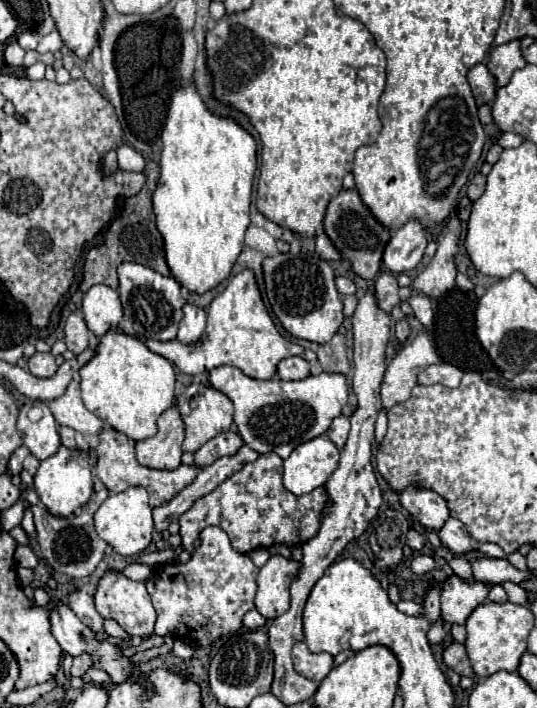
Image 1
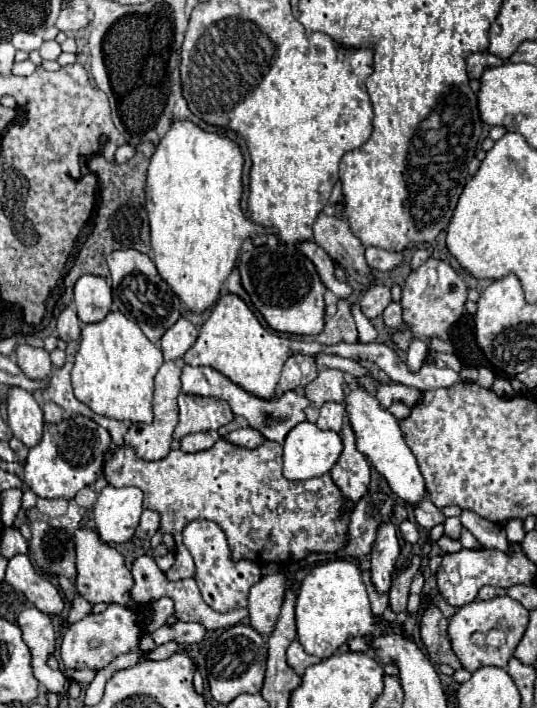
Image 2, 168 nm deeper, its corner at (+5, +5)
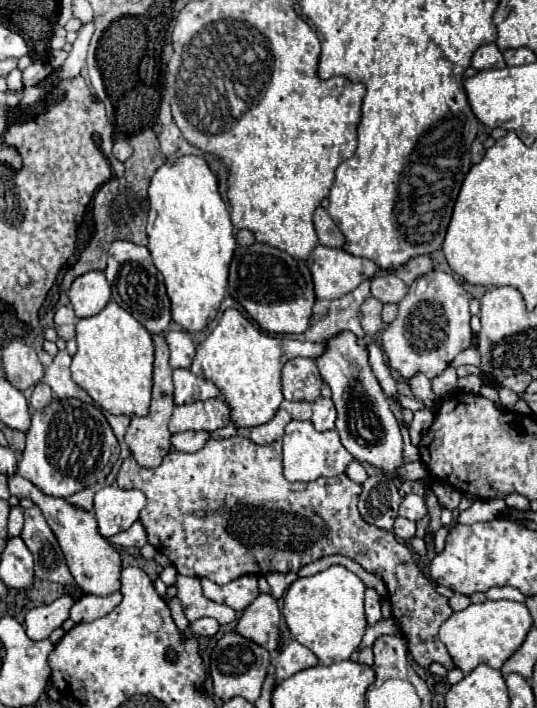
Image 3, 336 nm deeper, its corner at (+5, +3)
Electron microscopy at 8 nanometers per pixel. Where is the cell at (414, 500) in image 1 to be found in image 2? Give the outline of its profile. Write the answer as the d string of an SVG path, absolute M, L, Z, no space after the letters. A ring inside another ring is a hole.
M351 382L351 392L345 396L345 414L355 430L359 450L369 458L369 462L375 466L375 470L387 480L393 494L411 506L419 506L427 492L425 478L419 472L413 452L409 450L409 446L403 440L397 420L387 410L383 410L379 406L379 402L375 402L375 398L357 382Z

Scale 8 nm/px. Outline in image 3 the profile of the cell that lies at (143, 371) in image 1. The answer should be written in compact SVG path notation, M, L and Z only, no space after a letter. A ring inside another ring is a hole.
M109 302L99 314L81 318L75 326L77 354L71 362L73 380L107 412L145 416L153 386L153 338L127 310Z

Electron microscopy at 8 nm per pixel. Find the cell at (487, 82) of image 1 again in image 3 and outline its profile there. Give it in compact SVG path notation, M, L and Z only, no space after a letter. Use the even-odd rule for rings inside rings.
M483 44L481 48L477 48L477 52L473 54L471 66L477 70L487 70L487 68L503 68L503 54L499 52L497 44Z

